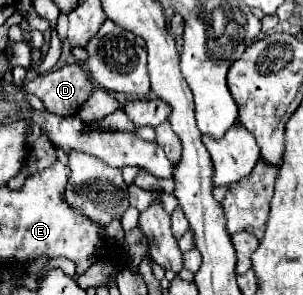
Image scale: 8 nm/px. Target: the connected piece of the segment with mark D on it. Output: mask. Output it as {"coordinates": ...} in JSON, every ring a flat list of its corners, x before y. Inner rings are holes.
{"coordinates":[[66,64,30,80,24,90,36,94,48,112,58,116,76,116,80,106,90,98,94,86,80,64]]}

